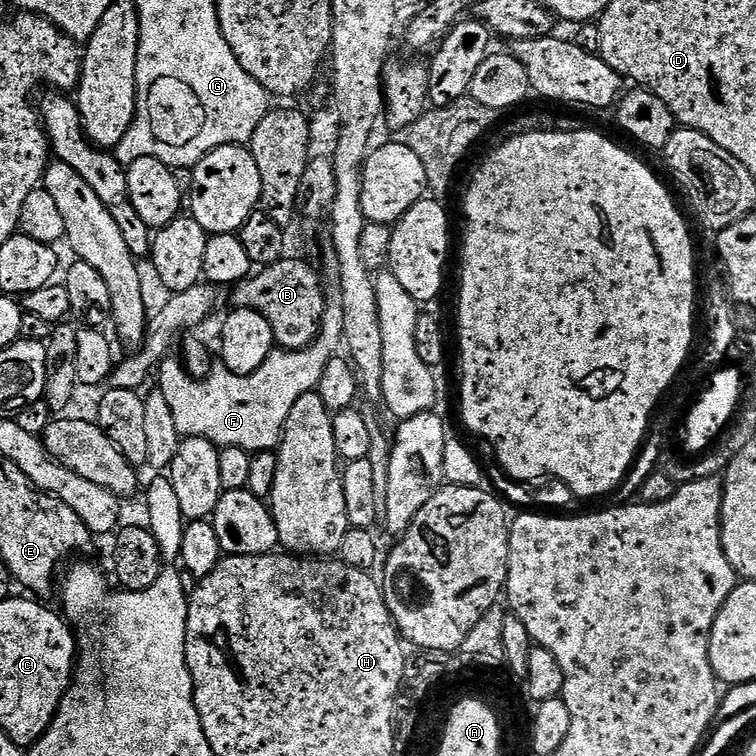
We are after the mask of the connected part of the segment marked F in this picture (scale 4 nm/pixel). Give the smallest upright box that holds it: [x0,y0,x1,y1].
[157,317,344,454]

